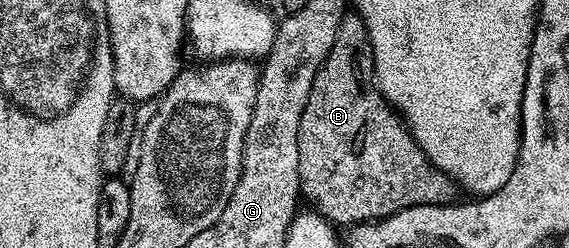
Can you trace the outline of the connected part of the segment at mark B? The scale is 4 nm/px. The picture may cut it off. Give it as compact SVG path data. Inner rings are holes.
M345 16L340 22L338 36L334 40L334 46L326 56L323 64L318 68L318 74L314 76L314 84L310 88L310 100L306 100L306 108L300 117L298 124L298 176L300 177L300 193L303 201L308 201L315 213L321 214L329 222L340 228L351 228L360 222L377 222L379 218L388 218L394 212L414 208L415 206L442 206L453 201L458 193L458 187L452 179L447 178L441 170L432 163L422 152L422 148L414 140L414 136L408 131L403 118L396 113L396 109L380 95L380 89L376 87L376 71L372 59L372 41L368 39L368 33L364 27L364 21L358 16Z

